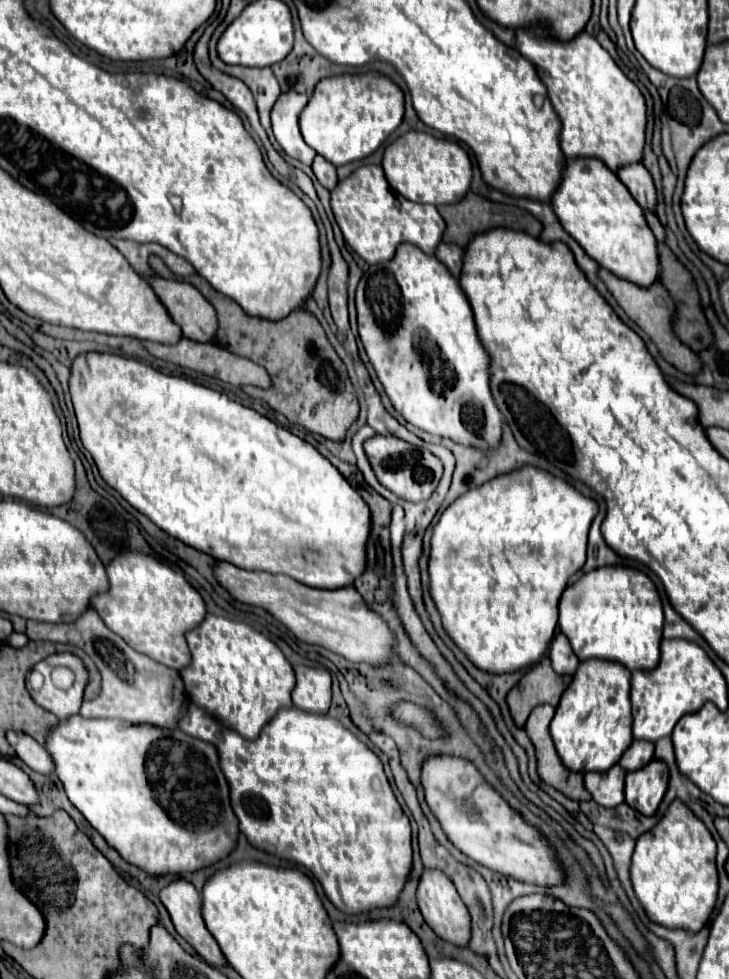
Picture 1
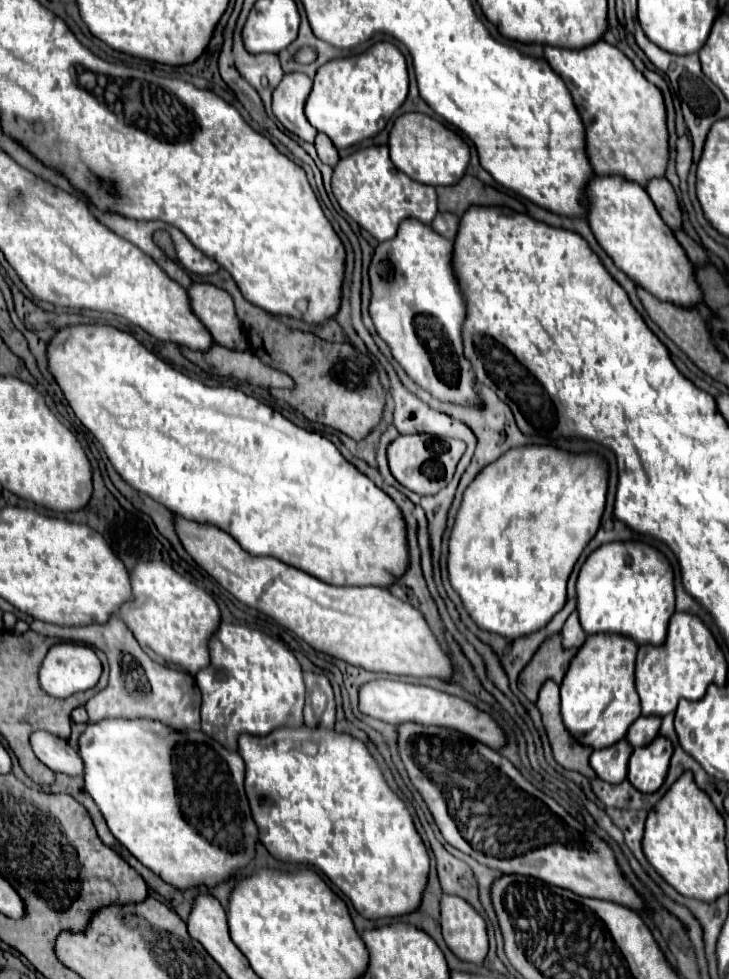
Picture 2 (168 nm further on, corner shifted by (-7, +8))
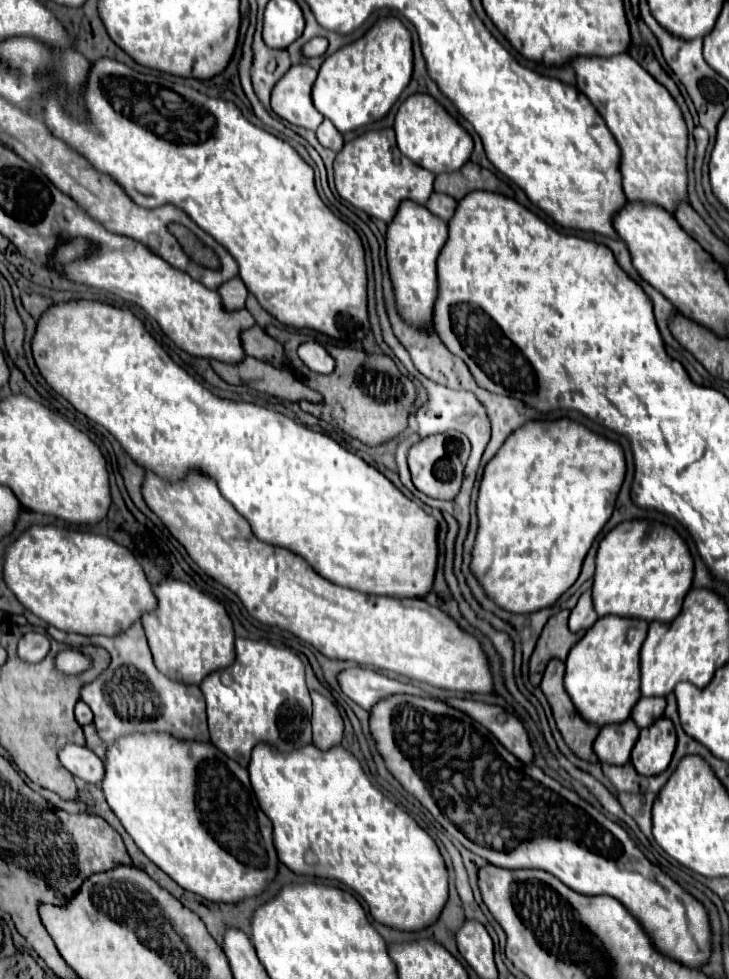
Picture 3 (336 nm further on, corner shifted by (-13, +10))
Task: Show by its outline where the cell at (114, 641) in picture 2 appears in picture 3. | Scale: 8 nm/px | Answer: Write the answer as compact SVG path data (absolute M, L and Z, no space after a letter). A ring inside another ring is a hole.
M136 622L128 632L108 638L108 636L80 636L68 634L58 628L48 628L48 634L72 648L80 646L102 646L110 652L112 662L98 676L96 684L84 684L80 690L80 700L84 700L94 712L94 726L104 744L112 744L114 738L134 732L168 732L174 738L188 738L198 742L208 742L206 726L206 702L198 686L186 686L172 682L152 662L152 654L144 636L144 628Z

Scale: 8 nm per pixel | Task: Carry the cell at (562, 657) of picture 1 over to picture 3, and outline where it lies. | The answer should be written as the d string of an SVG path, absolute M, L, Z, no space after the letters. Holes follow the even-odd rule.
M586 590L586 592L580 596L578 604L574 606L574 610L572 610L572 614L570 614L570 630L572 630L572 632L578 632L580 628L588 630L596 620L598 620L598 618L596 618L596 610L592 610L592 592Z

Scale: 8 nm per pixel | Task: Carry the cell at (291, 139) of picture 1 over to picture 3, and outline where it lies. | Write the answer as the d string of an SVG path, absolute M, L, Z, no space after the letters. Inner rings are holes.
M308 64L290 66L272 90L272 110L290 124L316 130L324 116L312 104L312 84L318 72Z

